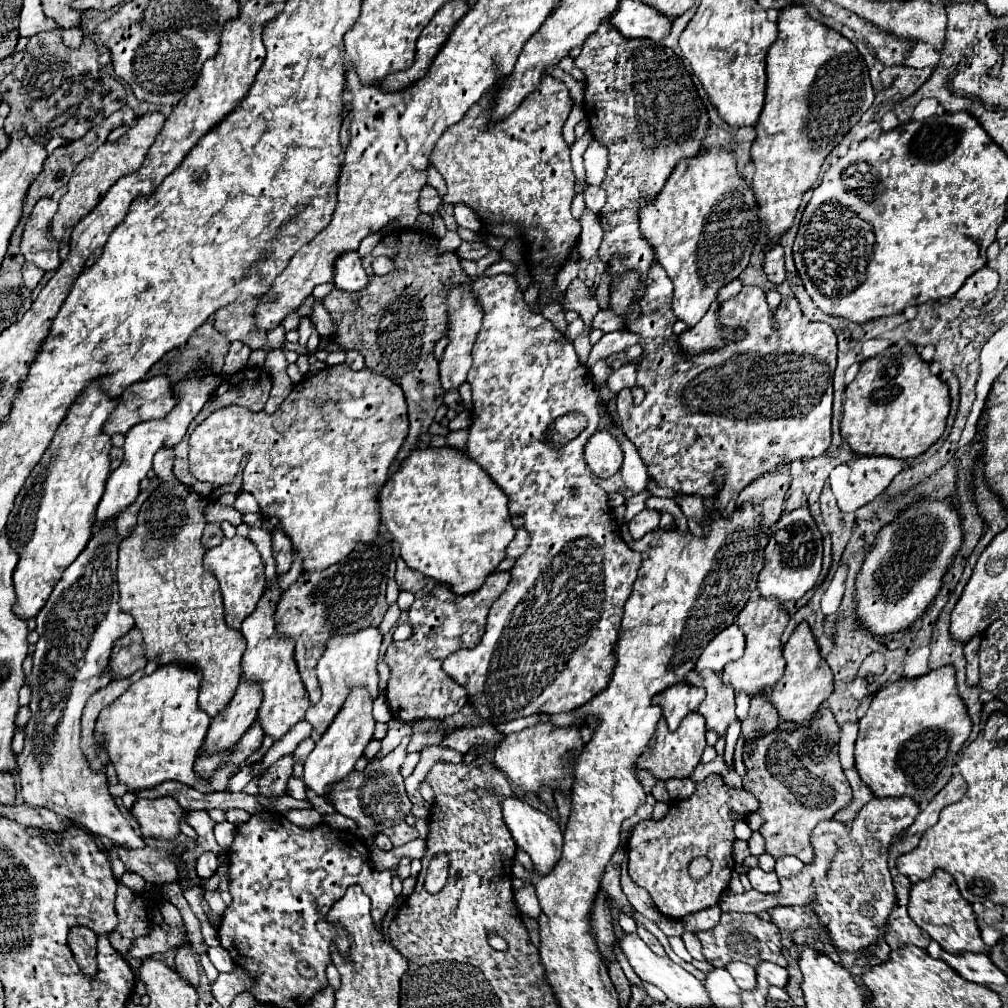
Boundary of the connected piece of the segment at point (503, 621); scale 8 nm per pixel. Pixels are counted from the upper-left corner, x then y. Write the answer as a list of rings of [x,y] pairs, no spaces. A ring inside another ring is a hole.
[[[497,274],[497,276],[481,276],[473,282],[473,290],[477,290],[477,300],[481,302],[483,308],[483,326],[477,334],[477,340],[473,344],[473,366],[467,374],[467,382],[471,384],[471,392],[473,392],[473,424],[469,428],[469,438],[467,438],[467,448],[465,454],[469,458],[473,458],[477,464],[483,466],[483,470],[503,488],[503,492],[509,496],[509,510],[511,516],[521,516],[523,518],[523,528],[529,532],[529,546],[525,550],[523,556],[519,556],[515,560],[515,566],[509,570],[511,580],[505,588],[505,592],[493,602],[489,616],[487,616],[487,630],[481,638],[481,644],[477,644],[471,650],[457,650],[451,656],[445,658],[443,662],[443,670],[453,676],[469,694],[469,704],[475,708],[475,712],[479,714],[481,720],[491,722],[491,724],[503,724],[521,716],[529,716],[529,714],[557,714],[557,712],[573,712],[579,706],[587,704],[589,698],[593,698],[593,694],[597,694],[597,690],[601,690],[601,686],[605,686],[605,678],[609,678],[609,666],[613,666],[613,642],[617,642],[617,626],[621,622],[621,610],[623,604],[627,602],[627,598],[633,592],[633,584],[637,580],[637,572],[641,568],[641,554],[631,550],[623,538],[619,528],[613,524],[613,510],[609,506],[609,496],[603,488],[599,488],[593,480],[591,480],[591,470],[583,460],[583,446],[587,442],[587,438],[595,432],[597,424],[599,424],[599,414],[597,414],[597,402],[599,402],[599,392],[591,380],[591,372],[587,366],[583,366],[573,350],[573,344],[549,322],[545,320],[539,312],[533,312],[525,300],[523,300],[523,292],[519,290],[517,282],[513,276],[509,274]],[[571,412],[579,412],[587,418],[587,426],[585,430],[573,438],[571,442],[567,442],[565,446],[555,448],[551,440],[547,440],[547,428],[553,424],[555,418],[561,418],[561,414],[571,414]]]

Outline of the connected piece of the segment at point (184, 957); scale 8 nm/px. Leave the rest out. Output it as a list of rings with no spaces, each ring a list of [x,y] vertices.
[[[183,944],[177,950],[177,954],[175,954],[175,966],[173,968],[191,986],[199,984],[199,962],[195,960],[195,954],[193,954],[193,950],[191,950],[189,944]]]

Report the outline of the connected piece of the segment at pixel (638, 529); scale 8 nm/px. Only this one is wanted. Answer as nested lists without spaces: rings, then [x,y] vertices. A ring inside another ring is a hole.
[[[645,508],[643,512],[639,512],[631,522],[629,522],[629,532],[635,540],[641,540],[647,532],[659,528],[659,518],[661,518],[661,512],[659,510],[651,510],[651,508]]]

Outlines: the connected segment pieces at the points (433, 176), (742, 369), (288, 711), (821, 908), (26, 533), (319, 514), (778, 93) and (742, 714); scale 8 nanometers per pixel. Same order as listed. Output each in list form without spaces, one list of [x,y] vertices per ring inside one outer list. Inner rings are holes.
[[[429,166],[429,168],[427,168],[427,182],[429,182],[433,188],[437,188],[437,192],[439,192],[441,196],[445,194],[445,182],[443,182],[441,174],[439,174],[433,166]]]
[[[653,264],[653,266],[651,266],[651,270],[649,270],[649,282],[647,282],[647,286],[645,286],[645,302],[641,302],[641,318],[637,318],[637,330],[631,330],[631,332],[641,334],[639,344],[641,344],[641,346],[643,346],[643,350],[645,350],[643,360],[639,362],[639,372],[637,372],[637,386],[645,390],[645,400],[637,406],[637,404],[633,402],[631,390],[629,390],[629,388],[623,388],[623,390],[617,394],[619,426],[621,426],[621,430],[625,432],[625,436],[627,436],[627,438],[631,438],[631,442],[635,444],[635,448],[637,448],[637,452],[639,452],[641,460],[643,460],[643,462],[645,462],[645,466],[647,466],[647,472],[649,472],[649,478],[651,478],[651,480],[655,480],[659,486],[673,488],[673,490],[675,490],[675,492],[679,492],[679,494],[687,494],[687,496],[701,496],[701,498],[713,498],[715,508],[717,508],[719,512],[725,512],[727,504],[729,504],[729,502],[731,502],[731,500],[733,500],[733,498],[735,498],[735,496],[745,488],[745,486],[749,486],[751,482],[755,482],[761,474],[765,474],[765,472],[773,472],[773,470],[781,470],[781,468],[789,466],[789,464],[791,464],[791,462],[795,462],[795,460],[809,460],[809,458],[817,458],[817,456],[821,456],[821,454],[829,448],[829,444],[831,444],[831,402],[833,402],[833,372],[835,372],[835,360],[837,360],[837,336],[835,336],[835,332],[833,332],[833,328],[831,328],[829,324],[825,324],[825,322],[811,322],[811,320],[807,320],[807,318],[803,316],[803,312],[801,312],[801,308],[799,308],[799,302],[797,302],[795,298],[785,298],[785,300],[781,300],[781,304],[779,304],[779,308],[777,308],[777,310],[771,310],[771,308],[769,308],[769,304],[767,304],[767,300],[765,300],[765,292],[763,292],[759,286],[743,286],[743,288],[741,288],[741,292],[739,292],[735,298],[731,298],[731,300],[727,300],[727,302],[723,302],[723,304],[721,304],[719,316],[721,316],[721,322],[725,322],[725,326],[745,326],[745,328],[747,328],[747,338],[743,338],[741,342],[737,342],[737,344],[733,344],[733,346],[725,346],[725,350],[709,350],[709,354],[701,354],[701,358],[685,358],[685,356],[681,354],[679,346],[677,346],[677,336],[675,336],[675,334],[673,334],[673,330],[671,330],[673,322],[677,320],[677,318],[673,316],[672,299],[673,282],[671,282],[669,278],[665,278],[665,270],[663,270],[659,264]]]
[[[273,584],[265,590],[265,596],[257,604],[257,610],[249,618],[245,618],[245,622],[241,626],[241,632],[247,640],[247,650],[245,650],[243,662],[241,662],[243,680],[255,682],[261,686],[263,702],[257,712],[257,722],[261,724],[265,736],[271,736],[273,742],[281,740],[297,722],[301,722],[309,708],[307,690],[299,678],[297,664],[293,658],[293,640],[279,638],[275,634],[273,612],[275,612],[277,600],[279,600],[279,586]]]
[[[909,796],[873,798],[849,824],[851,834],[841,838],[839,852],[829,868],[825,882],[821,884],[821,892],[811,904],[819,922],[827,926],[833,944],[841,950],[855,952],[879,938],[895,898],[887,870],[887,850],[891,838],[899,836],[907,826],[911,826],[917,814],[919,804]]]
[[[93,380],[69,406],[65,418],[61,420],[59,428],[55,430],[55,436],[37,462],[37,466],[31,470],[31,474],[25,480],[25,486],[19,490],[13,510],[9,514],[5,534],[9,538],[9,544],[13,550],[19,554],[19,562],[13,572],[13,582],[15,582],[15,592],[17,600],[13,604],[13,610],[17,612],[19,618],[27,620],[31,616],[37,616],[41,606],[47,602],[53,586],[61,580],[61,574],[67,570],[69,562],[81,554],[85,544],[91,538],[91,528],[93,528],[93,514],[95,508],[103,496],[105,490],[105,480],[109,476],[109,450],[111,450],[111,436],[103,432],[103,426],[111,412],[117,408],[119,398],[111,398],[97,380]]]
[[[339,364],[339,366],[329,366],[329,368],[321,370],[321,372],[317,372],[315,376],[303,378],[299,384],[295,384],[291,394],[283,400],[283,404],[271,416],[267,412],[263,412],[263,410],[261,412],[251,412],[251,410],[241,408],[241,406],[227,406],[223,410],[217,410],[217,412],[209,414],[195,428],[195,432],[189,436],[189,470],[193,472],[193,466],[195,466],[199,470],[199,478],[197,480],[209,482],[213,486],[223,486],[223,484],[229,484],[237,476],[243,454],[251,452],[251,460],[245,466],[245,490],[255,496],[263,516],[279,518],[279,526],[285,532],[285,536],[291,540],[295,554],[299,554],[303,558],[303,570],[305,572],[321,572],[321,570],[341,562],[345,556],[349,556],[357,542],[375,540],[379,536],[381,522],[379,522],[377,494],[379,494],[379,488],[383,486],[383,482],[389,478],[391,464],[393,464],[399,448],[403,446],[403,442],[407,438],[407,428],[409,428],[409,424],[407,424],[407,404],[405,404],[405,398],[403,398],[403,390],[395,382],[391,382],[389,378],[385,378],[385,376],[381,376],[377,372],[371,372],[369,368],[361,368],[361,370],[355,372],[347,364]]]
[[[801,6],[783,8],[777,24],[779,36],[767,52],[765,108],[755,124],[757,138],[751,146],[751,162],[755,164],[751,190],[759,208],[759,224],[761,228],[767,228],[759,234],[757,240],[763,250],[777,244],[779,238],[791,228],[803,194],[817,180],[825,156],[841,142],[841,138],[857,124],[861,114],[873,104],[873,86],[869,82],[867,66],[863,64],[863,56],[847,38],[811,20]]]
[[[737,694],[735,696],[735,704],[737,704],[737,718],[745,720],[747,718],[747,710],[749,710],[749,696],[747,694]]]

